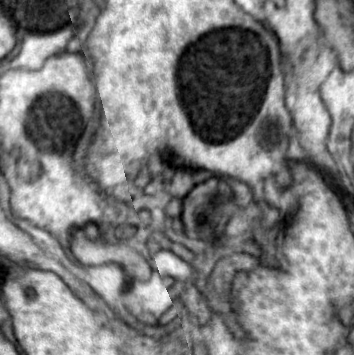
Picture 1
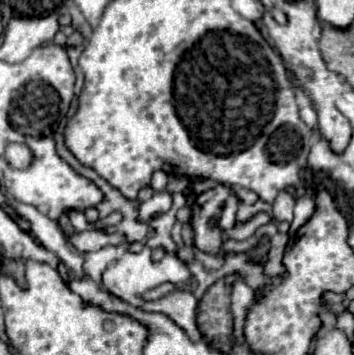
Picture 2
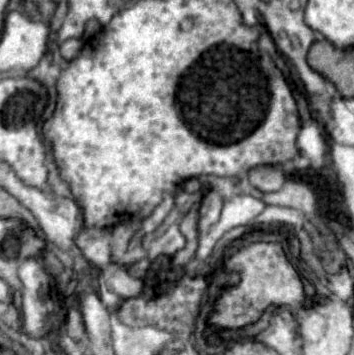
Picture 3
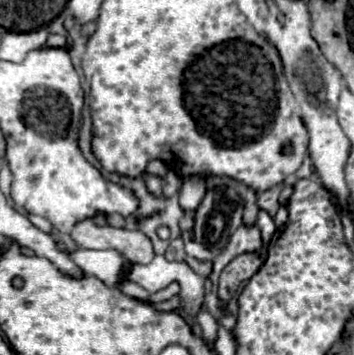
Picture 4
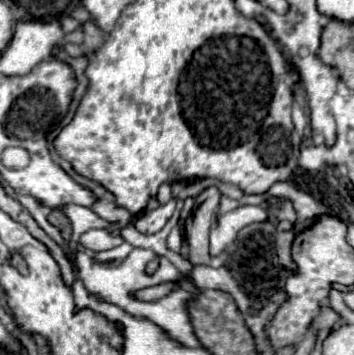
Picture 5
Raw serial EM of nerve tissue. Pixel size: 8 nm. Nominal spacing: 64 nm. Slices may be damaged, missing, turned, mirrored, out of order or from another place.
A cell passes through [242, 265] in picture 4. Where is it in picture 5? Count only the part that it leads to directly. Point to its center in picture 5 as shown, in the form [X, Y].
[223, 326]

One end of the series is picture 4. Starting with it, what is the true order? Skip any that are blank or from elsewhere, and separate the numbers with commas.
4, 1, 2, 5, 3

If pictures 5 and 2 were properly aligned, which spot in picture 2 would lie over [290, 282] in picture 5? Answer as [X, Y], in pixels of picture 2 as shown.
[284, 283]

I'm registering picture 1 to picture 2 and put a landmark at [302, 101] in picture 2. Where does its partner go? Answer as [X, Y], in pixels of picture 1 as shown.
[289, 88]

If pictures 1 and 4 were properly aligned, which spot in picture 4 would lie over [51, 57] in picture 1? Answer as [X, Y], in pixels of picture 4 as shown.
[33, 53]

